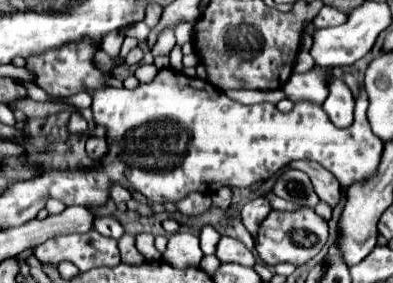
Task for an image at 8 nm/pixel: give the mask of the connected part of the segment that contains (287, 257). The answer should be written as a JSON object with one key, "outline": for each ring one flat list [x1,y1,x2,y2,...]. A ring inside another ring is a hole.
{"outline":[[299,209,295,213,287,211,271,211,269,217,259,225,259,233,255,239,255,251,265,265,291,263,295,267,313,259,323,245,327,243,329,227,313,209]]}

